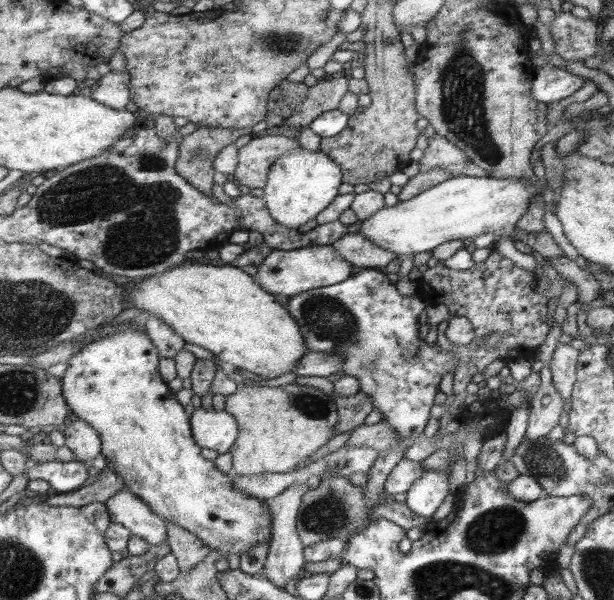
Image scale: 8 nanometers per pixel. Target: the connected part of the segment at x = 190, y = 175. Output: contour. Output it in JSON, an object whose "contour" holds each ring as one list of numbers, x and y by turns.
{"contour":[[201,126,193,133,183,135,175,170,199,191,215,197,212,190,213,174,216,170,211,160,223,147,235,143,240,136,250,132,250,129]]}

